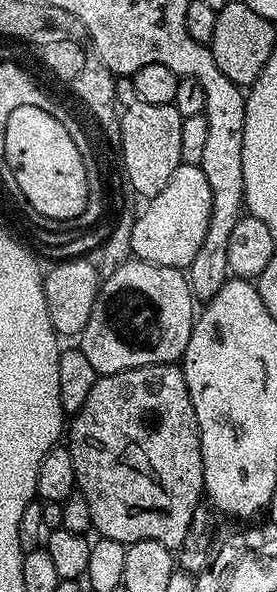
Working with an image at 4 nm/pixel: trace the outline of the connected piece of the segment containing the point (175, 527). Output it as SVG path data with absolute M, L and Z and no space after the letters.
M180 364L144 365L98 376L83 407L67 425L67 448L75 463L76 488L91 507L92 528L126 547L136 541L158 541L176 551L191 527L191 515L205 493L201 432Z

